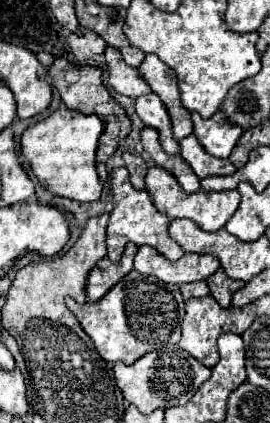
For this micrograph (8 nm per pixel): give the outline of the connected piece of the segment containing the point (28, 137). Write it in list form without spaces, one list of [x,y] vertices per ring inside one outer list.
[[[65,106],[57,108],[49,118],[29,126],[21,136],[23,156],[29,160],[39,182],[55,196],[71,198],[77,202],[95,202],[101,196],[103,184],[95,168],[97,140],[103,132],[103,122],[91,114],[73,112]]]

